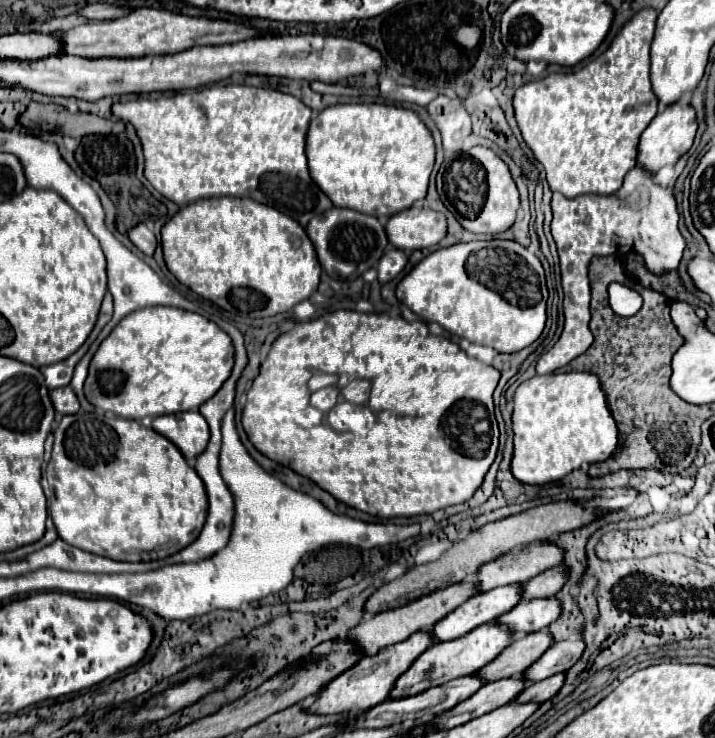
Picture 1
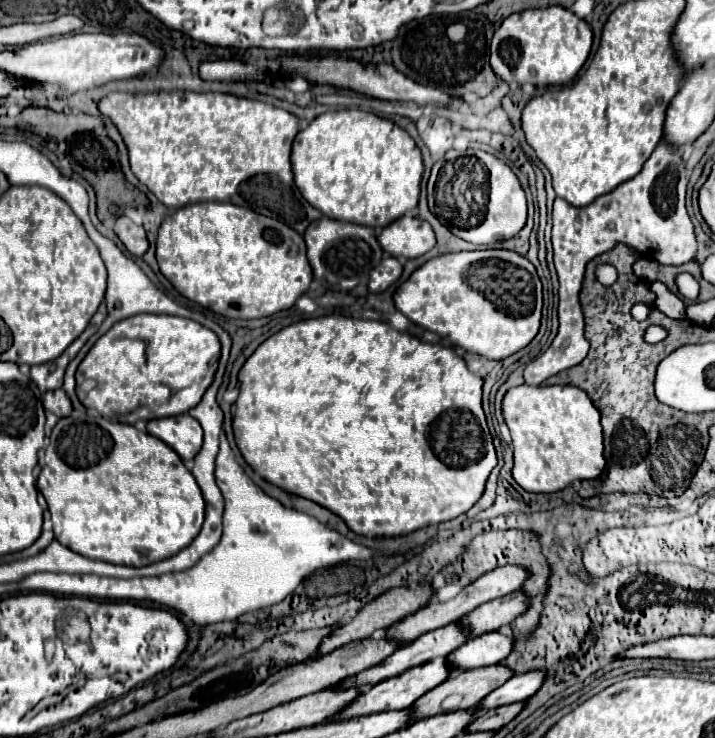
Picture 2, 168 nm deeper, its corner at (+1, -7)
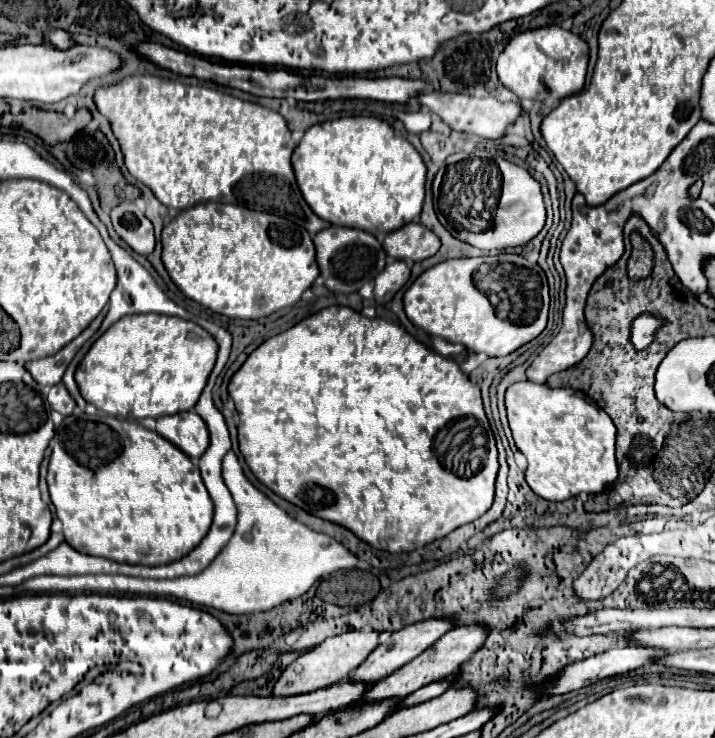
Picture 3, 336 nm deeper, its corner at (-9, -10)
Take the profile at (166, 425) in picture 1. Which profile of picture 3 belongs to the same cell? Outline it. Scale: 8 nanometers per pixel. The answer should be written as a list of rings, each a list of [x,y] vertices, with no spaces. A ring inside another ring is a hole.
[[[180,412],[178,416],[162,416],[156,420],[156,432],[186,452],[190,458],[200,458],[208,448],[208,428],[194,412]]]

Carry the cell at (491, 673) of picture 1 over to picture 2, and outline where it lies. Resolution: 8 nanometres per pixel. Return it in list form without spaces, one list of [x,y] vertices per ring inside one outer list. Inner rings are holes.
[[[488,665],[488,667],[480,667],[480,669],[466,669],[462,673],[454,673],[454,677],[446,679],[442,685],[438,685],[436,689],[432,689],[430,693],[422,695],[414,707],[414,717],[416,721],[418,719],[424,719],[424,717],[430,717],[430,715],[438,715],[438,713],[450,713],[450,711],[456,711],[456,709],[470,709],[474,705],[478,705],[482,699],[486,699],[494,689],[498,689],[500,685],[504,685],[514,673],[506,667],[506,665]]]

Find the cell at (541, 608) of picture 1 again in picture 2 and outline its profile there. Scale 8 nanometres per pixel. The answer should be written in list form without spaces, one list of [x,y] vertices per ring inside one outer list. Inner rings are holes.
[[[496,629],[492,633],[472,637],[472,641],[466,641],[460,649],[452,651],[446,659],[452,667],[460,671],[474,667],[488,667],[508,657],[508,653],[512,653],[512,645],[514,645],[514,637]]]

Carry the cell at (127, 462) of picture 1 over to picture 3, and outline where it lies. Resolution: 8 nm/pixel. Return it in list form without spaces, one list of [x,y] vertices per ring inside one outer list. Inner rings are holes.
[[[70,414],[64,418],[60,428],[56,430],[54,444],[52,444],[52,456],[50,456],[50,466],[48,466],[48,490],[50,490],[50,500],[56,506],[56,516],[62,522],[62,532],[66,542],[76,548],[78,552],[86,552],[90,556],[102,556],[114,562],[128,562],[128,564],[146,564],[146,566],[158,566],[158,564],[168,564],[174,560],[180,560],[186,556],[194,546],[200,544],[200,540],[208,534],[210,524],[212,524],[212,500],[210,494],[200,478],[198,466],[192,464],[192,460],[174,444],[170,444],[166,438],[162,438],[158,432],[152,432],[138,422],[132,420],[118,420],[114,416],[96,416],[96,414]]]

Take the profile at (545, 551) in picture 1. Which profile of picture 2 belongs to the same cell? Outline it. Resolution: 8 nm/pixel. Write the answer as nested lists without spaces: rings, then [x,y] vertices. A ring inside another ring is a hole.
[[[520,565],[496,567],[494,571],[478,577],[476,583],[472,581],[472,585],[466,585],[456,597],[452,597],[452,599],[444,601],[444,603],[438,603],[438,605],[428,605],[428,607],[420,609],[418,613],[406,617],[404,621],[392,625],[392,627],[388,629],[388,637],[396,637],[396,639],[402,639],[402,641],[410,643],[410,641],[414,641],[416,637],[420,637],[420,635],[426,633],[426,631],[432,631],[432,629],[438,629],[438,627],[448,625],[448,623],[452,623],[452,621],[462,619],[464,615],[468,615],[472,609],[480,607],[480,605],[486,603],[486,601],[492,601],[492,599],[496,599],[496,597],[504,597],[506,593],[514,593],[514,591],[522,589],[524,581],[526,581],[530,575],[532,575],[532,573],[528,573],[528,569],[524,569],[524,567],[520,567]],[[416,615],[418,615],[418,621],[416,621]]]

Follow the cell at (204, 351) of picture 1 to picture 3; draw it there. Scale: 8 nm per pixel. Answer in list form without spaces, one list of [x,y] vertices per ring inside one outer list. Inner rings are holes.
[[[130,314],[112,324],[88,350],[76,368],[74,380],[82,398],[116,418],[160,418],[192,410],[214,368],[218,344],[198,324],[164,314]]]

